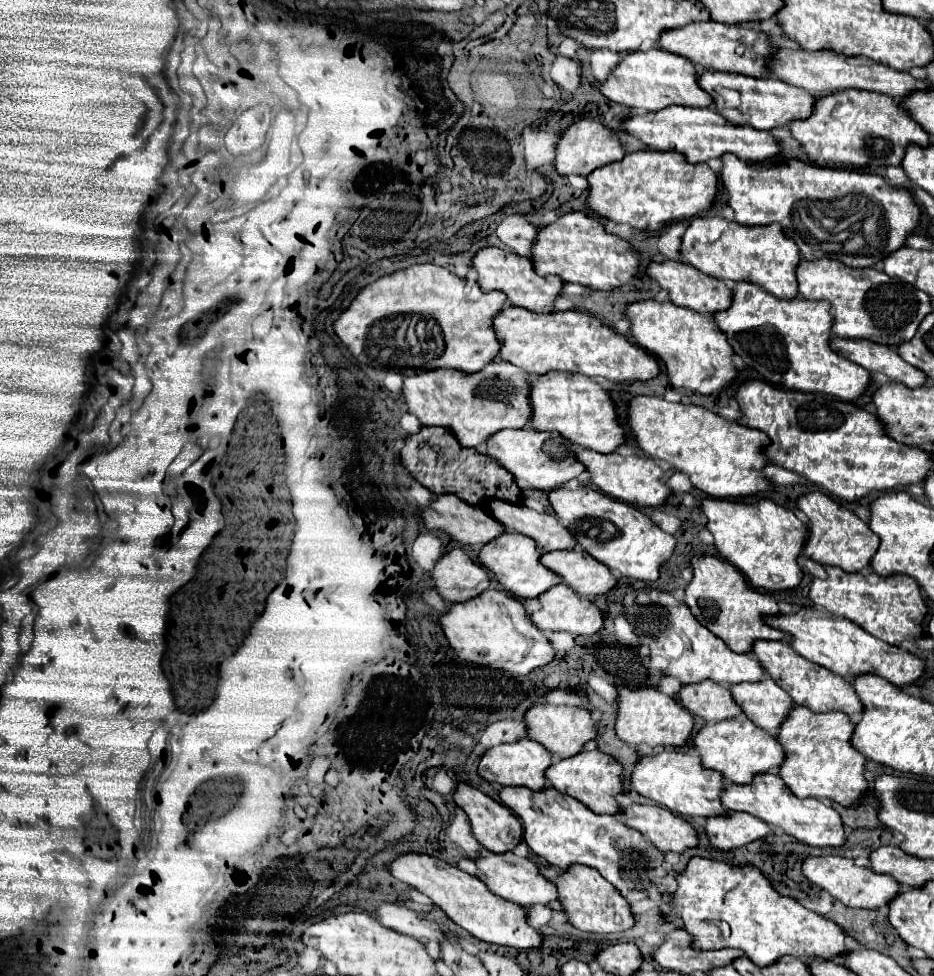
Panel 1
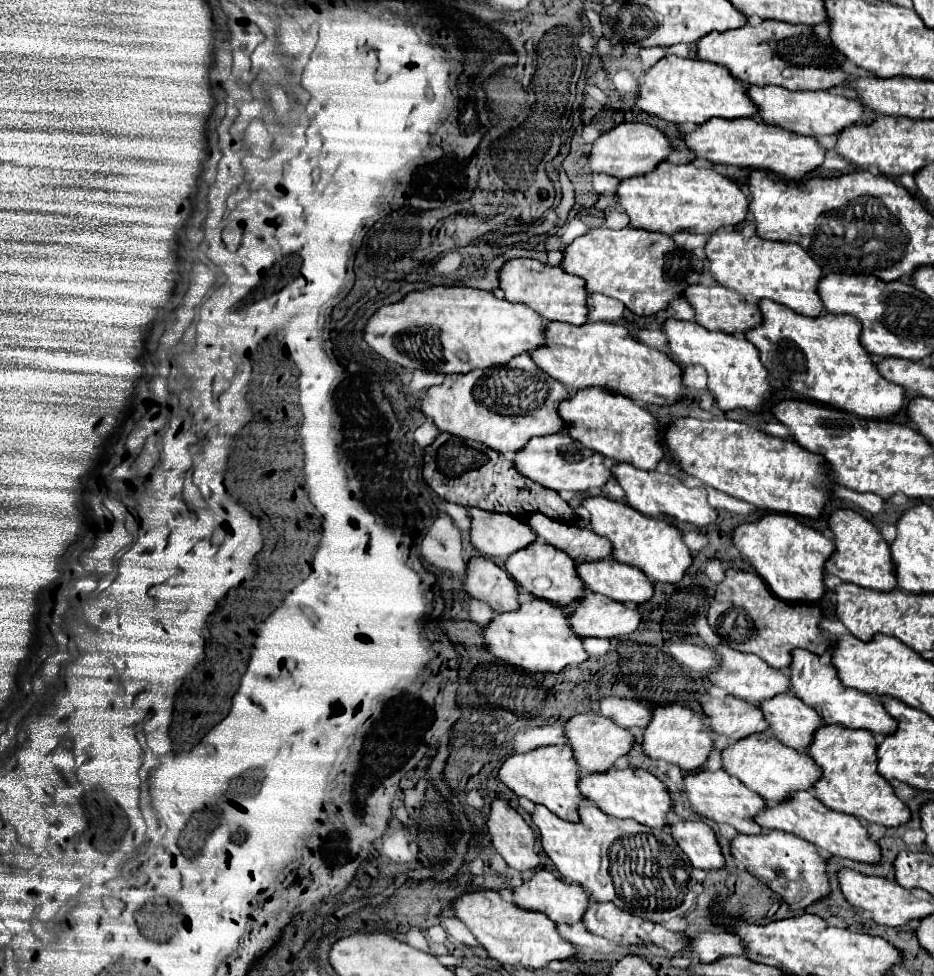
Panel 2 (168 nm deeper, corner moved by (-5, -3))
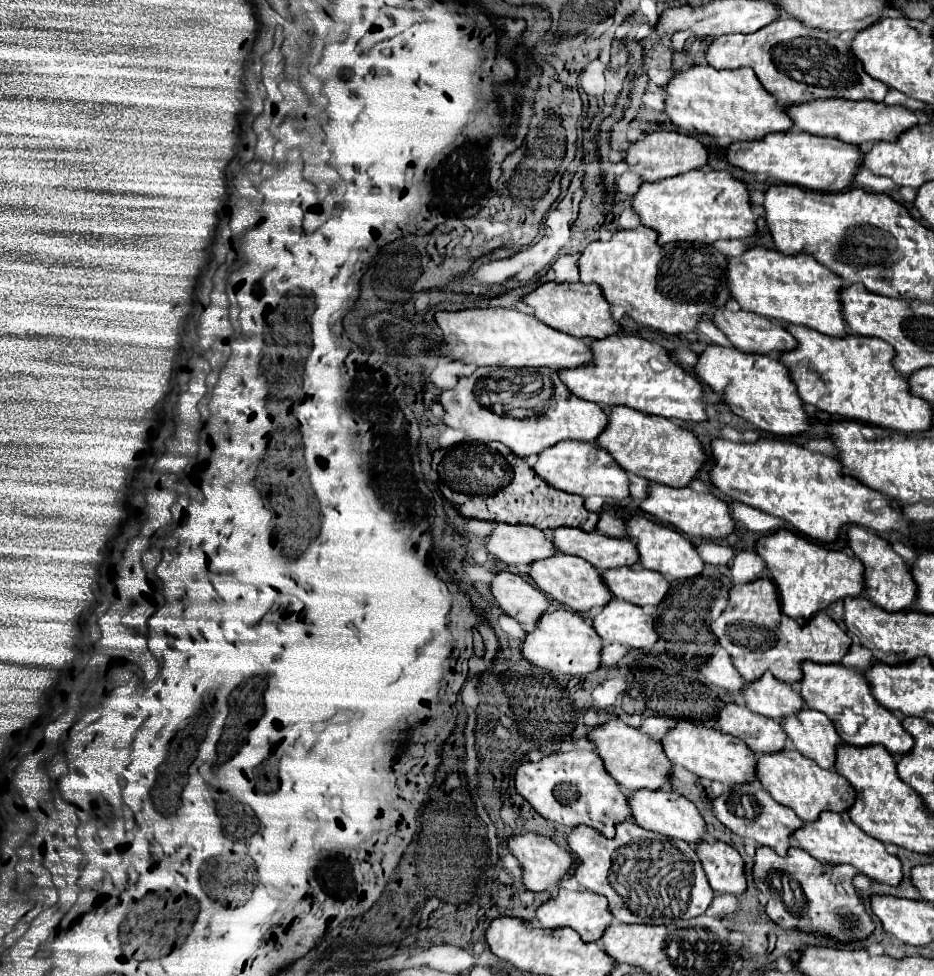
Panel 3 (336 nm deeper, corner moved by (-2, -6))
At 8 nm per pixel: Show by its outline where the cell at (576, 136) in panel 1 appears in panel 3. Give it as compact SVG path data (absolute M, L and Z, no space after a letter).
M664 130L644 134L644 138L632 142L624 158L624 162L628 164L628 170L636 172L646 182L656 182L662 178L670 178L670 176L706 166L706 160L708 160L708 148L698 138L680 134L680 132L664 132Z

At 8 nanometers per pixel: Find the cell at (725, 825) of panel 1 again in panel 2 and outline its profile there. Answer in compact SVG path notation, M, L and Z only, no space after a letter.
M767 831L765 835L739 835L731 843L731 853L737 863L745 865L747 871L761 879L791 911L805 909L815 901L825 901L831 895L827 877L827 857L807 843L805 839L793 837L783 831Z

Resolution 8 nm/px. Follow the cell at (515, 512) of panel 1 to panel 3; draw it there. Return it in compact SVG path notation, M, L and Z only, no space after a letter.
M558 528L552 530L552 542L558 552L584 558L598 572L638 562L638 552L628 538L618 540L596 532L584 532L578 528Z

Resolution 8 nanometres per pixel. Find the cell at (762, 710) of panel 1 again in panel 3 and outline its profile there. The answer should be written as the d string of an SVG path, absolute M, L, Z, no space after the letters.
M804 706L802 714L790 714L790 718L782 718L780 724L792 748L822 768L834 766L834 748L842 740L826 714Z

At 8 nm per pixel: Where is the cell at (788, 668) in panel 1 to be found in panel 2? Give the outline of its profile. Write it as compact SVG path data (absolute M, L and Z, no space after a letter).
M807 649L793 651L793 663L789 667L789 677L793 683L791 689L807 705L813 705L813 709L823 717L827 725L843 725L847 729L867 729L879 735L893 735L897 731L897 721L885 711L879 697L871 697L863 691L845 687L839 681L837 671L833 671L833 665L823 661L819 655Z

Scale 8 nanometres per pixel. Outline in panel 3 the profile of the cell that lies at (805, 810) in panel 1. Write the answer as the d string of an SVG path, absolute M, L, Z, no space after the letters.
M824 810L818 818L818 822L804 822L802 830L790 838L794 844L798 844L802 850L806 850L810 856L822 860L822 862L834 862L834 864L852 864L860 874L866 874L868 878L876 882L884 882L890 886L896 886L902 880L902 866L900 860L884 850L884 844L876 838L870 838L862 828L858 828L846 814Z

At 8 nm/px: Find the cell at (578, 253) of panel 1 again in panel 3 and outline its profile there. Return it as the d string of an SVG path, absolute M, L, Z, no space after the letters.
M638 226L632 230L616 230L608 242L590 242L578 260L580 282L598 284L606 302L622 306L640 324L668 334L694 332L698 316L710 316L730 298L726 286L728 256L710 244L676 242L658 246L656 238L658 234L654 230Z

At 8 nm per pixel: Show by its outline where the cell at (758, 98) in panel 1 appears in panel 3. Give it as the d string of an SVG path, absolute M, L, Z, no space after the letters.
M822 98L806 102L802 106L788 106L786 114L794 122L794 128L806 134L838 138L848 144L870 144L880 140L894 140L900 132L918 122L916 114L904 106L888 106L884 102L850 102L846 98Z

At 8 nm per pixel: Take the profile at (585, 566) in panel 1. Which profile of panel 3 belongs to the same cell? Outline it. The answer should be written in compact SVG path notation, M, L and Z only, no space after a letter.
M640 564L604 570L602 580L606 582L606 588L610 588L612 596L636 606L656 606L668 592L668 582L662 574L646 570Z

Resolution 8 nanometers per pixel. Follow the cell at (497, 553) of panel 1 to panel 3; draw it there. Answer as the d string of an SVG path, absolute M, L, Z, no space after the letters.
M556 554L538 562L530 564L528 578L534 586L540 586L544 594L554 598L556 602L568 606L574 612L588 612L592 608L602 608L604 604L610 602L612 594L604 586L600 574L582 558L578 556L568 556L568 554Z

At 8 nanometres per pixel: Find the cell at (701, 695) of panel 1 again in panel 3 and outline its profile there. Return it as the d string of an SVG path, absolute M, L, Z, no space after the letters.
M734 702L726 704L718 712L716 722L720 732L742 738L742 742L746 742L746 746L750 746L754 754L778 752L784 748L786 734L782 726L772 718L754 714L746 706L740 706Z

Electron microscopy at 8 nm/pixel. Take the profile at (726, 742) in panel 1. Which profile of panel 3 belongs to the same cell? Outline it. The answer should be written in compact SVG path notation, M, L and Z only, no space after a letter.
M780 750L774 754L760 754L756 768L758 768L758 776L760 776L756 780L762 784L762 788L768 790L778 804L792 808L798 814L798 818L802 818L802 820L816 820L822 810L844 812L854 802L854 790L834 770L816 766L816 778L802 778L802 776L806 776L808 768L806 768L804 756L798 754L796 750L790 750L790 752Z

